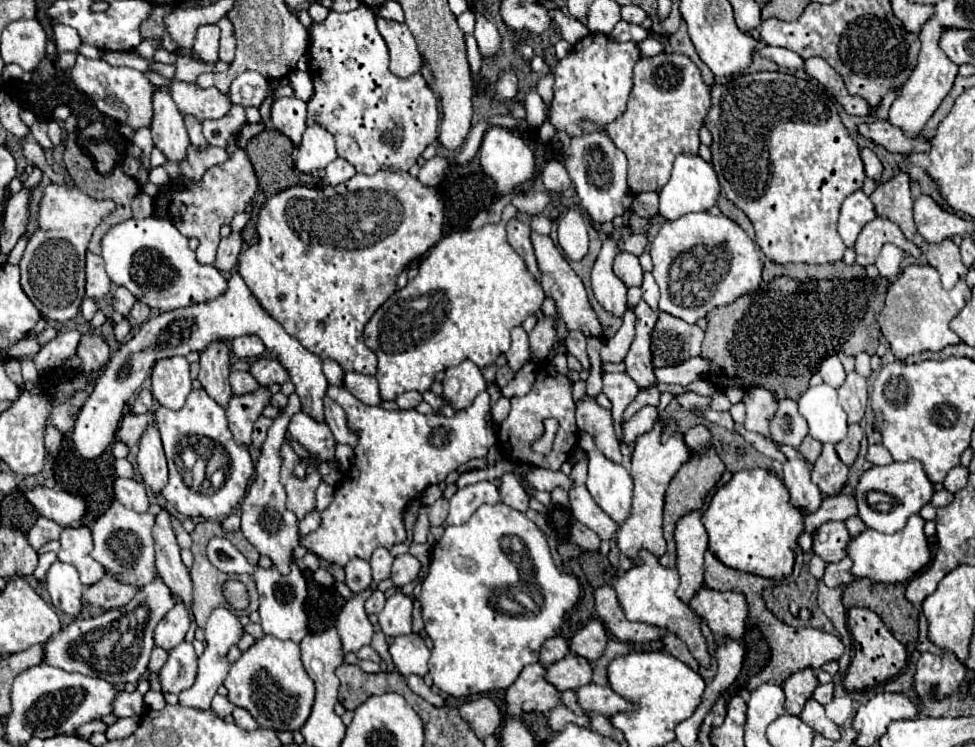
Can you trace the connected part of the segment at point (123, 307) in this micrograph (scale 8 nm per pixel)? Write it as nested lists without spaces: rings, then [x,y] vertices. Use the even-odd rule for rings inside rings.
[[[117,288],[115,294],[113,294],[113,308],[121,316],[129,316],[129,312],[131,312],[135,302],[137,300],[133,298],[133,294],[129,294],[129,290],[125,290],[125,288]]]

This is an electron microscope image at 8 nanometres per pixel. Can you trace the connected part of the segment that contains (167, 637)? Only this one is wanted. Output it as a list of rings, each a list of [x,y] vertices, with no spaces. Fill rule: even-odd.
[[[175,604],[163,616],[163,620],[155,626],[155,632],[153,632],[155,646],[169,652],[173,646],[177,646],[185,638],[189,624],[191,624],[191,614],[185,610],[185,606]]]

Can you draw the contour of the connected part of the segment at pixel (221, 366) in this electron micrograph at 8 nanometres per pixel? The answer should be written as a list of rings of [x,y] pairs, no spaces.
[[[211,342],[201,352],[201,370],[199,370],[199,382],[207,390],[207,394],[221,402],[221,406],[227,406],[229,398],[233,396],[229,386],[229,346],[227,342]]]

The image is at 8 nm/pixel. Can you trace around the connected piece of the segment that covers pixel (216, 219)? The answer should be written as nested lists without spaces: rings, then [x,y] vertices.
[[[235,138],[229,140],[227,150],[231,152],[231,158],[225,164],[209,168],[199,184],[187,182],[183,188],[167,190],[155,198],[155,214],[161,218],[171,218],[177,230],[185,234],[187,238],[195,236],[199,238],[199,248],[197,252],[197,262],[199,264],[215,264],[217,256],[217,246],[219,246],[219,228],[223,224],[229,224],[233,216],[241,210],[245,210],[247,202],[253,200],[257,192],[257,178],[253,172],[253,166],[247,158],[247,152],[235,146]]]

